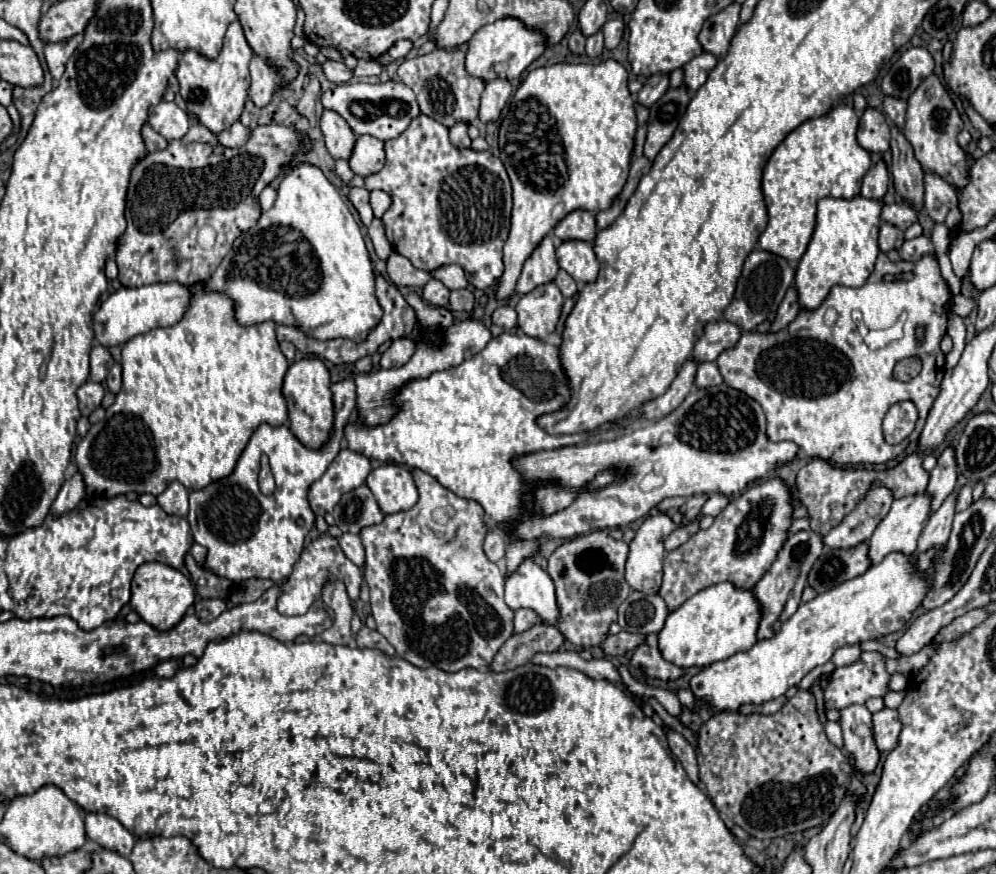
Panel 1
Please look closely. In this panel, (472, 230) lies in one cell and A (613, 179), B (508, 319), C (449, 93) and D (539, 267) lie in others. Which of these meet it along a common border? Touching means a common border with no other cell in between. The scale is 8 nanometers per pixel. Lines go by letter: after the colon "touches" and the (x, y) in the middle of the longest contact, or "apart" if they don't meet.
A: touches (503, 249)
B: apart
C: touches (435, 120)
D: apart

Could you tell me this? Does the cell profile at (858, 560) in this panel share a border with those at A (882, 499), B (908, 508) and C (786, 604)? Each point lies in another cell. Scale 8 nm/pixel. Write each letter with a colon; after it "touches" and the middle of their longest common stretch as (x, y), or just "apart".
A: touches (844, 548)
B: touches (867, 554)
C: touches (813, 564)

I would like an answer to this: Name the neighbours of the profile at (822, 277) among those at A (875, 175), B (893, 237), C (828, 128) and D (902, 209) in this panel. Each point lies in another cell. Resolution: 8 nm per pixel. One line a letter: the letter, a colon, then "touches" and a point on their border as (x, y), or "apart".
A: touches (870, 197)
B: touches (877, 237)
C: touches (815, 219)
D: touches (880, 213)

